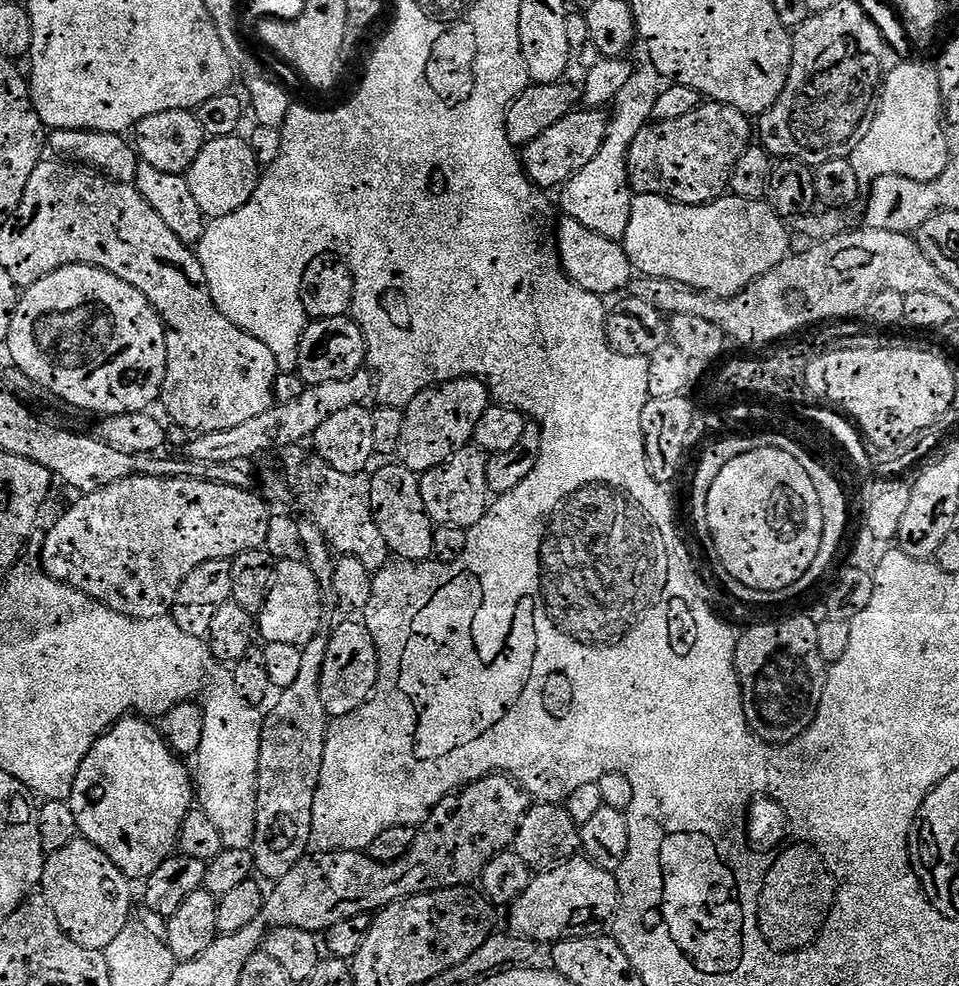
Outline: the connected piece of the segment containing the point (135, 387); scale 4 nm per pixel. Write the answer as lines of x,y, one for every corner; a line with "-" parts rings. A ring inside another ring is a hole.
67,264
50,274
46,274
46,278
34,282
29,288
23,289
22,295
16,302
6,343
10,346
10,354
14,354
14,362
18,366
18,370
22,370
22,374
26,374
26,378
30,378
38,386
45,388
49,397
55,398
57,396
58,399
65,400
72,408
81,408
84,412
93,412
96,418
121,416
122,414
151,409
151,404
155,400
157,403
164,391
164,379
168,369
164,321
157,314
153,304
137,288
130,286
130,282
122,282
122,278
89,264

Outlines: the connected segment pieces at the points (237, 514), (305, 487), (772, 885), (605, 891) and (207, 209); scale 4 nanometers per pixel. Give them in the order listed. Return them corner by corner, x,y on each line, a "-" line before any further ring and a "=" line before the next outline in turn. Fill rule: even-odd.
131,476
125,480
114,482
105,488
99,488
93,492
81,495
77,504
72,504
56,520
56,525
44,536
44,549
38,552
44,573
63,584
69,584
71,588
78,589
82,594
94,598
105,604
110,610
114,610
123,616
129,616
135,620
149,620
159,616
167,616
174,606
174,598
178,594
178,586
202,562
211,560
231,561
232,557
239,552
249,552
255,548
263,548
266,542
266,530
270,519
270,511
264,505
260,496
255,496
255,491
246,488
235,488
234,486
222,486
218,482
209,480
197,480
187,476
=
293,446
279,453
280,464
284,467
284,480
296,500
309,512
311,523
320,528
328,540
328,547
333,553
353,556
366,570
375,574
389,563
390,553
382,530
378,530
370,502
371,479
364,474
342,474
334,470
315,451
304,449
304,446
=
794,848
794,854
784,854
762,882
760,929
766,934
766,948
786,954
797,946
811,944
818,934
823,934
826,924
830,922
834,896
832,878
826,872
824,862
814,856
814,850
=
577,854
570,860
565,860
539,874
533,875
530,886
510,906
512,912
511,931
517,936
524,936
533,940
537,945
551,946
557,940
569,940
579,936
587,936
599,924
607,925
616,915
620,906
620,887
613,873
607,872
602,866
598,866
593,860
=
243,135
214,136
202,146
198,158
194,158
186,175
190,190
194,193
194,199
198,201
198,206
202,206
205,217
217,220
223,216
234,214
242,206
246,206
246,202
250,202
256,185
260,182
262,166
254,158
254,150
248,145
247,139

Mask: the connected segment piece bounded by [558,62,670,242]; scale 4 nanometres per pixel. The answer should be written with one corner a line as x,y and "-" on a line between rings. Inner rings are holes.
650,62
637,67
633,71
630,82
616,95
610,108
610,119
606,138
602,142
598,154
578,174
571,176
559,189
560,208
563,215
574,222
582,222
586,230
594,230
594,234
602,234
602,238
623,241
626,226
630,222
630,206
632,205
632,185
628,183
628,151
638,138
638,134
652,120
654,102
658,102
658,94
666,90
669,80

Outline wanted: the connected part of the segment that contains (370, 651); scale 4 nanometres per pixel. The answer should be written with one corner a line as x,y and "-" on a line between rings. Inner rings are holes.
344,619
328,636
326,662
320,679
322,706
332,718
345,716
362,707
376,691
376,679
380,677
376,643
370,630
359,619

